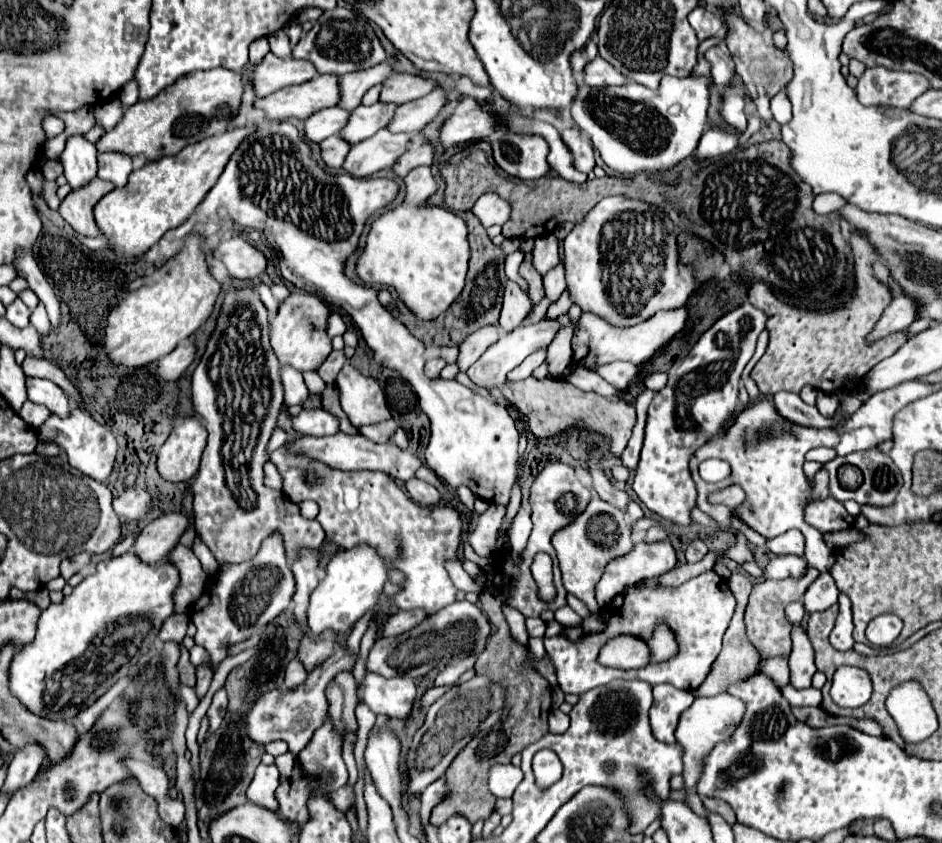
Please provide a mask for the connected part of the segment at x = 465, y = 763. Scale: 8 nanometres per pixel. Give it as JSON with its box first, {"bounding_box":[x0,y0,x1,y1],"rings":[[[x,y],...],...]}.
{"bounding_box":[431,590,551,826],"rings":[[[491,590],[483,592],[481,608],[487,614],[489,622],[493,624],[495,632],[489,638],[485,654],[477,658],[475,668],[477,668],[477,674],[487,674],[487,676],[491,676],[491,680],[503,682],[503,686],[507,688],[505,714],[503,714],[501,722],[495,728],[491,728],[489,732],[475,734],[475,738],[459,752],[459,756],[455,758],[451,768],[447,768],[445,776],[447,776],[449,796],[445,798],[445,802],[435,806],[433,816],[431,816],[433,826],[441,826],[453,814],[463,814],[471,824],[477,822],[479,818],[481,820],[489,818],[489,814],[493,812],[495,802],[497,802],[497,798],[487,788],[487,770],[489,770],[489,766],[493,766],[493,764],[511,764],[511,758],[517,752],[521,752],[527,744],[531,744],[531,742],[535,742],[535,740],[539,740],[541,736],[547,734],[547,716],[549,716],[549,708],[551,708],[549,682],[535,676],[535,674],[529,674],[525,670],[523,646],[507,630],[509,624],[505,622],[505,616],[501,612],[501,604],[503,602],[497,598],[497,594],[493,594]]]}

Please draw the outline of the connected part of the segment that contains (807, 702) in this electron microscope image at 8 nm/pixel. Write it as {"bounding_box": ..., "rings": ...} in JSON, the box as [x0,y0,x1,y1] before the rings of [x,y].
{"bounding_box":[781,683,822,706],"rings":[[[789,683],[781,691],[782,694],[786,694],[786,699],[791,702],[791,706],[819,706],[822,703],[821,690],[813,686],[805,690],[797,690]]]}

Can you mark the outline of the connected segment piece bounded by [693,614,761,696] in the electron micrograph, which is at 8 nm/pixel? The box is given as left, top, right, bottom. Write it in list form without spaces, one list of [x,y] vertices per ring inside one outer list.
[[[739,614],[739,624],[729,628],[723,636],[723,650],[711,666],[705,682],[693,692],[693,696],[715,696],[723,692],[731,682],[745,678],[759,670],[759,650],[747,638],[743,626],[743,614]]]

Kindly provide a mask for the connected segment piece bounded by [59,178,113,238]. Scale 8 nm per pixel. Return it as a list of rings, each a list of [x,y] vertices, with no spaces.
[[[95,178],[95,182],[89,182],[87,186],[83,186],[83,190],[71,192],[61,202],[59,214],[65,218],[65,222],[69,222],[69,226],[77,232],[77,236],[99,238],[101,230],[95,222],[93,208],[111,190],[113,186],[107,186],[107,182],[99,182],[99,178]]]

